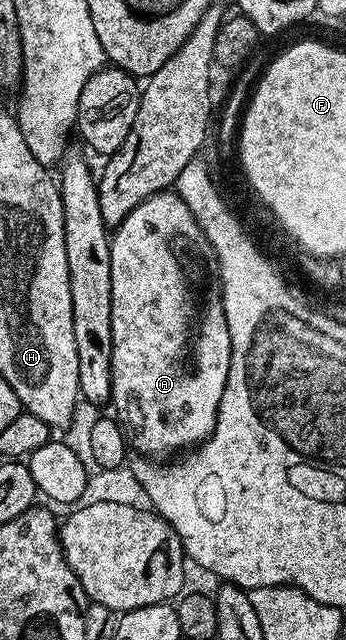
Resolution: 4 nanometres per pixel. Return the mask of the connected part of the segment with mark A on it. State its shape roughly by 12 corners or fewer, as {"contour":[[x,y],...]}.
{"contour":[[172,190],[112,232],[111,407],[145,457],[215,429],[231,337]]}

